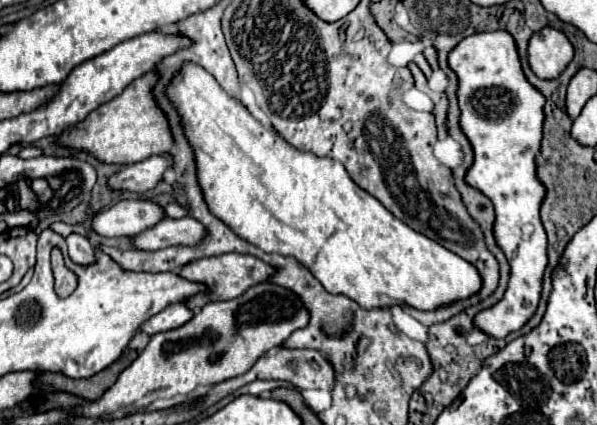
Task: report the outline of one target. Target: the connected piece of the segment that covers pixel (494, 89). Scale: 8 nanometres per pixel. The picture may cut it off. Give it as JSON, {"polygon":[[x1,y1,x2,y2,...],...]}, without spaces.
{"polygon":[[506,30,480,32,480,34,472,34,472,36,464,38,464,40,452,50,452,54,448,54,448,64,450,64,450,68,452,68,452,70,456,72,456,76,458,76,458,102,460,102,460,110,462,110,462,114,460,114,460,126,462,126,464,134,468,136,468,140,472,142,472,148,474,148,474,164,472,164,470,170,468,170,468,184,470,184,470,186,476,186,480,192,488,194,488,198,492,200,492,204,494,204,494,208,496,208,496,226,494,226,496,242,498,242,498,246,504,250,504,254,506,254,506,258,508,258,508,262,510,262,510,282,508,282,508,290,506,290,504,298,502,298,496,306,492,306,492,308,482,310,480,314,476,314,474,322,476,322,476,326,478,326,482,332,486,332,486,334,490,334,490,336,494,336,494,338,506,338,510,332,520,330,520,328,534,316,534,312,536,312,536,308,538,308,538,302,540,302,540,296,542,296,542,276,544,276,544,270,546,270,546,266,548,266,548,256,546,256,546,232,544,232,544,226,542,226,542,222,540,222,540,206,542,206,542,202,544,202,544,198,546,198,546,188,544,188,544,184,542,184,542,182,538,180,538,176,536,176,536,156,540,154,546,98,544,98,544,94,542,94,540,90,536,90,536,88,526,80,526,76,524,76,524,72,522,72,522,66,520,66,520,56,518,56,516,42,514,42,512,34,506,32]]}

